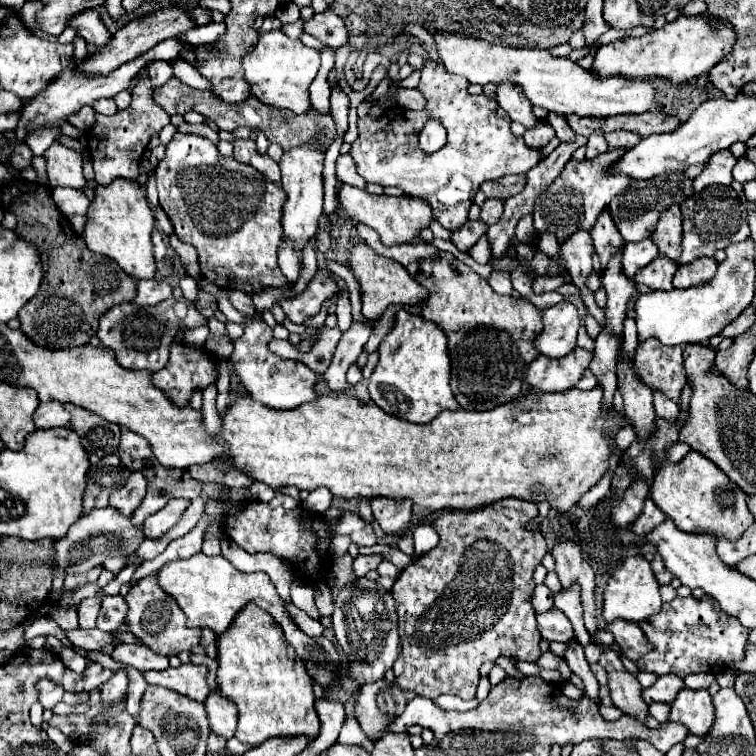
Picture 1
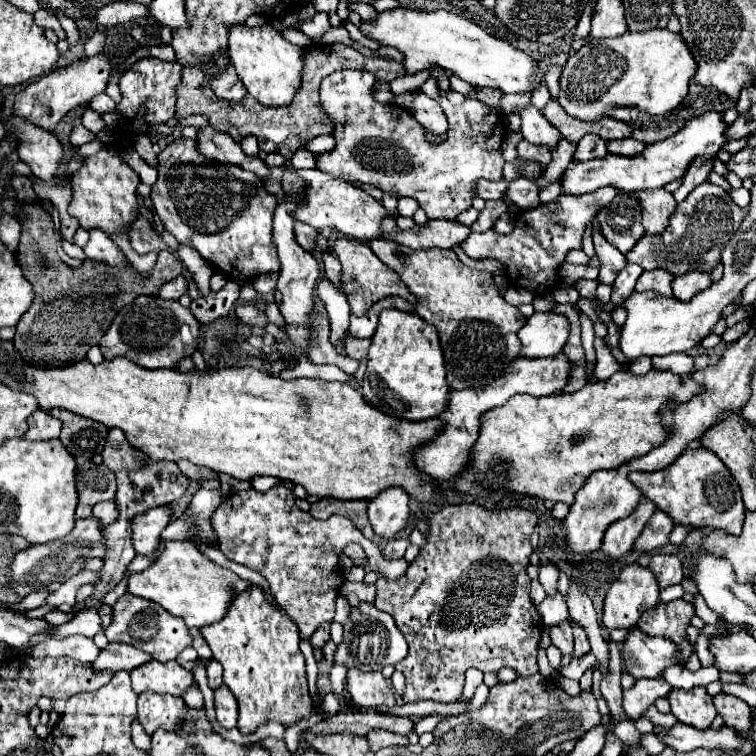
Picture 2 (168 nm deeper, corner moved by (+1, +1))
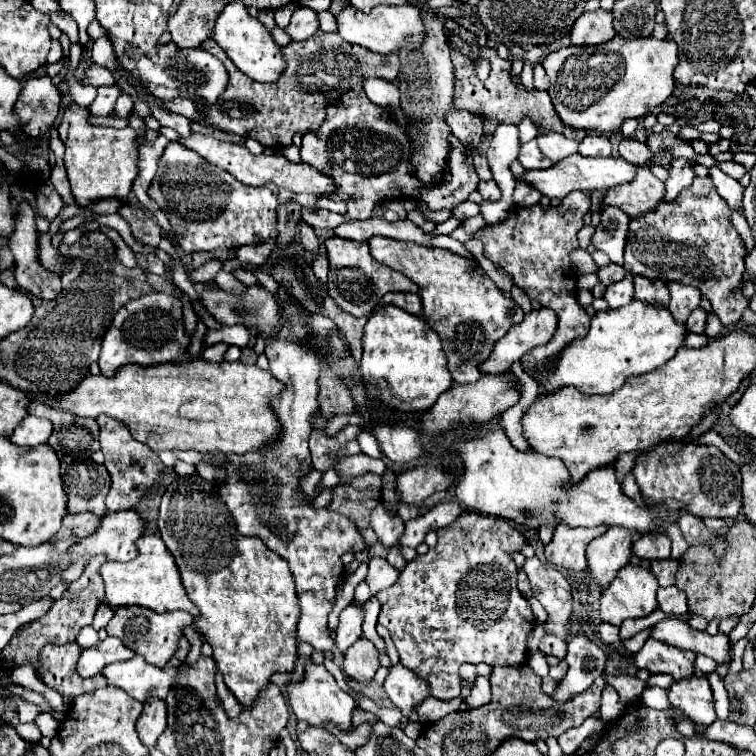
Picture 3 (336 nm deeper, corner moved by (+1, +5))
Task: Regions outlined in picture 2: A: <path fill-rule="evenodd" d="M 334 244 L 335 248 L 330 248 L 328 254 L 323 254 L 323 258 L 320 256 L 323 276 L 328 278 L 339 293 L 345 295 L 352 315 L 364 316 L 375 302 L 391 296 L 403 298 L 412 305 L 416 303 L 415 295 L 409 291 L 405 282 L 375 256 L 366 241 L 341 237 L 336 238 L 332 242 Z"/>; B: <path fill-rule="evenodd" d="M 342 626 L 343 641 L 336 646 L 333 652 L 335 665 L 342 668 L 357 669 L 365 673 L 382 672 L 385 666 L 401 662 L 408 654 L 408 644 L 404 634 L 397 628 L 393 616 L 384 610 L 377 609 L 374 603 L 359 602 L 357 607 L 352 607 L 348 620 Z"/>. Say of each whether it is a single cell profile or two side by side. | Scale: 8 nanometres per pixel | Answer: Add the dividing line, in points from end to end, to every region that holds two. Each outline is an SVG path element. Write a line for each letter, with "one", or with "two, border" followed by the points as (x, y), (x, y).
A: two, border (330, 250), (341, 266), (340, 277), (343, 293)
B: one

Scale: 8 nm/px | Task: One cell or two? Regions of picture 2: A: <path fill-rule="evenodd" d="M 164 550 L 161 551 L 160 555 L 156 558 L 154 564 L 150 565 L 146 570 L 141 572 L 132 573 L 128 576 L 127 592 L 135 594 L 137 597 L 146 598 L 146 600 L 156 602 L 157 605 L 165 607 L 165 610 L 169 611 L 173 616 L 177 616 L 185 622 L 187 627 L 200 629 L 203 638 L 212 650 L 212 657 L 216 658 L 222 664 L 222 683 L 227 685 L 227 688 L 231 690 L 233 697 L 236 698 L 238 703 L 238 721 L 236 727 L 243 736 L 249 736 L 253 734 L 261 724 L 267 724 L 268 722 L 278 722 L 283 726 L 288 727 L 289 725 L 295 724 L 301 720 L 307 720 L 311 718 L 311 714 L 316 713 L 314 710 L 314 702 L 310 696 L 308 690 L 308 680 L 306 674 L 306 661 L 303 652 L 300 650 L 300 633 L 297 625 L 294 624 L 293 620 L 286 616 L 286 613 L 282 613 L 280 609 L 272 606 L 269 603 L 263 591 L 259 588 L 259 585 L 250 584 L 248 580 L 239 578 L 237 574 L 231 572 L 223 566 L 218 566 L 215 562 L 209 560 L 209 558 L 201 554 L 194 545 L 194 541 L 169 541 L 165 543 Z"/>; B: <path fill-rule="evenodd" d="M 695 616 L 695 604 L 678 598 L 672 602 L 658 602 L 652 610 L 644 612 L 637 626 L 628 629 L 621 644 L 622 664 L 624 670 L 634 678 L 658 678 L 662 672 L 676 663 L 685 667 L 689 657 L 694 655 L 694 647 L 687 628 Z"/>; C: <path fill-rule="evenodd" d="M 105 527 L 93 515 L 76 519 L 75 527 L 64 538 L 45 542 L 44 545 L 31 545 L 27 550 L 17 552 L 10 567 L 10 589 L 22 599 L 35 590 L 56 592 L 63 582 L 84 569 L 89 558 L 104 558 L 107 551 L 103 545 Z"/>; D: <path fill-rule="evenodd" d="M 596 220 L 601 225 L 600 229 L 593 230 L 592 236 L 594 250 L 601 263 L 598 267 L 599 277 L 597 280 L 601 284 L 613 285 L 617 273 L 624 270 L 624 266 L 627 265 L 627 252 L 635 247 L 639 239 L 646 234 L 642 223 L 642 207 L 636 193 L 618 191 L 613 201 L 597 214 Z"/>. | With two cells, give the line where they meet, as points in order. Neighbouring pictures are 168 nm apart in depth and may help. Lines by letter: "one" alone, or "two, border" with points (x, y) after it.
A: two, border (250, 585), (233, 598), (221, 619), (199, 628)
B: two, border (636, 627), (639, 627), (649, 635), (668, 637), (674, 643), (675, 659), (677, 662)
C: one
D: two, border (600, 228), (600, 232), (604, 237), (625, 255)

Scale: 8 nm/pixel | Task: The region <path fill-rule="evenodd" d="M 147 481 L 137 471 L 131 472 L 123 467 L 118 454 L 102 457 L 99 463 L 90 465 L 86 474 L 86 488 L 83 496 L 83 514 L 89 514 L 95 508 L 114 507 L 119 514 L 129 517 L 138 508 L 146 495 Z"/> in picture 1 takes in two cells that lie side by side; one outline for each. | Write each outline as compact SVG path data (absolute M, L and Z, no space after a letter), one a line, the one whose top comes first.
M115 453L102 457L95 465L90 465L86 474L83 514L89 514L95 508L109 507L110 495L124 487L130 475L131 471L123 467Z
M137 471L131 472L126 485L112 492L109 498L109 506L118 510L119 514L129 517L138 508L146 495L147 481Z

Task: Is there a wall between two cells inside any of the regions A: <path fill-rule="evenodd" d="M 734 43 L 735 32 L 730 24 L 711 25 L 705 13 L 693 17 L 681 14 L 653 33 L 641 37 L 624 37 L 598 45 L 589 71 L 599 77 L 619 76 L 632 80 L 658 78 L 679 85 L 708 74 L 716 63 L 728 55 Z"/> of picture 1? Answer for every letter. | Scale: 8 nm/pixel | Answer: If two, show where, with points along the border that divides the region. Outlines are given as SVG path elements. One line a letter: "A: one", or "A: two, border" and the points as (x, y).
A: one

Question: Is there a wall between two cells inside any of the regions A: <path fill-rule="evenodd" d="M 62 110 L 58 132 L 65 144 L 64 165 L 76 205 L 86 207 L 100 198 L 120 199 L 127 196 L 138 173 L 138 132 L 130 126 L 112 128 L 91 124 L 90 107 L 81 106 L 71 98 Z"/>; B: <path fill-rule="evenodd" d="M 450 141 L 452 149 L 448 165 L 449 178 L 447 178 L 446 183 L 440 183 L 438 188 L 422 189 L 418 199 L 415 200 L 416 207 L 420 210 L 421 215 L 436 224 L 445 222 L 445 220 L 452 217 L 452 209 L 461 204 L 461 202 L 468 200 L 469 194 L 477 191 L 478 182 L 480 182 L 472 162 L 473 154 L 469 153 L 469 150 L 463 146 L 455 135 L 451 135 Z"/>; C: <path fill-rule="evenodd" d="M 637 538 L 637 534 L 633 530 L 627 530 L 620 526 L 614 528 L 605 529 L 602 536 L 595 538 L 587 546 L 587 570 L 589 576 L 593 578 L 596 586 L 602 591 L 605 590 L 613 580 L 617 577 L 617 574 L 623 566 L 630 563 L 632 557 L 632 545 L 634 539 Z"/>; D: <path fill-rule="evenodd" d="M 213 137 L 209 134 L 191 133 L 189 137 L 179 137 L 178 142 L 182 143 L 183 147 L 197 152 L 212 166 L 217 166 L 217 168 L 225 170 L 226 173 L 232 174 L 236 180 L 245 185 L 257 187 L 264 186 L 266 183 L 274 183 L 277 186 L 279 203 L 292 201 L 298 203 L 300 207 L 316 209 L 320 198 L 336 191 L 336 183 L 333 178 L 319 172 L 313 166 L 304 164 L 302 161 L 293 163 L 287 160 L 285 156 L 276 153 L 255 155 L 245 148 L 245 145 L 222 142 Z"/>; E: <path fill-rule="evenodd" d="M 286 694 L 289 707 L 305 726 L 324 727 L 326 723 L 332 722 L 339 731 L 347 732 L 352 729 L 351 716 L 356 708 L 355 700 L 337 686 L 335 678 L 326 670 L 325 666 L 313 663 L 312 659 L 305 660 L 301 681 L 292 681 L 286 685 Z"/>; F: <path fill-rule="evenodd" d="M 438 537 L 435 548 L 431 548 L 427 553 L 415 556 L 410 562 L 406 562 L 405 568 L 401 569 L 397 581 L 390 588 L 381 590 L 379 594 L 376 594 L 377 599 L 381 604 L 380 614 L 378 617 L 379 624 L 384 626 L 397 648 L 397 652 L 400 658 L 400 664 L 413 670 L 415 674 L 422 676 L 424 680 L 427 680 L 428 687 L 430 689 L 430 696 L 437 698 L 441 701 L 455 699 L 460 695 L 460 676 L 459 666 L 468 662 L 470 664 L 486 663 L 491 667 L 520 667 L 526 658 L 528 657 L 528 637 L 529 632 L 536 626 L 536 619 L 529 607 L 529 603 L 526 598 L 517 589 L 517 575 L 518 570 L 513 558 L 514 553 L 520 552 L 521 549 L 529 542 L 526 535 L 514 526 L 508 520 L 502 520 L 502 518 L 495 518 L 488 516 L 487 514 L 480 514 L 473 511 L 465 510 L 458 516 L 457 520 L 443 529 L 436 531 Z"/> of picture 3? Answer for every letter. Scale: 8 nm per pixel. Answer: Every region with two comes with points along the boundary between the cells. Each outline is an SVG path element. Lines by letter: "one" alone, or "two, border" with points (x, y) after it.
A: one
B: two, border (417, 207), (422, 203), (431, 210), (451, 209)
C: one
D: one
E: one
F: one

